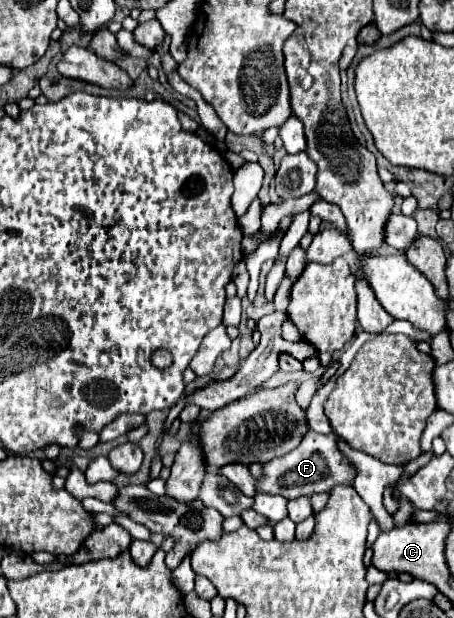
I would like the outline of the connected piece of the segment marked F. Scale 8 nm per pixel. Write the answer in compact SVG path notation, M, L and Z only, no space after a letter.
M308 431L302 443L294 451L290 451L290 455L282 455L262 465L262 475L256 479L256 493L284 495L286 499L296 499L300 495L330 491L334 485L340 485L340 483L352 485L354 475L356 475L356 469L354 465L346 463L346 459L342 457L336 445L334 433L320 435L320 433Z

